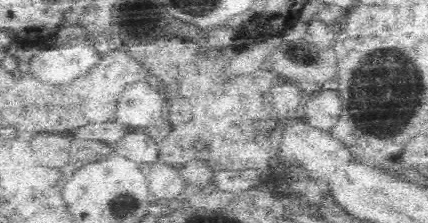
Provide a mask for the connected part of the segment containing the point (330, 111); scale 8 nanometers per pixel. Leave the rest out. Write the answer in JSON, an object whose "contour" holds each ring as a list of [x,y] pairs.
{"contour":[[[336,90],[315,91],[303,97],[305,118],[317,130],[331,130],[341,114],[341,99]]]}

